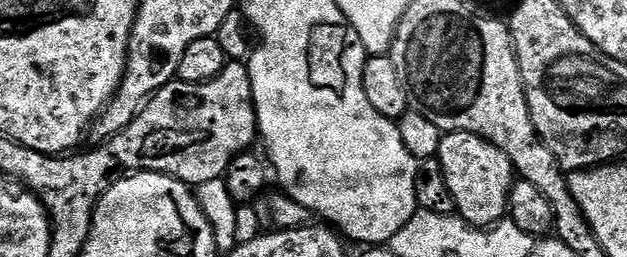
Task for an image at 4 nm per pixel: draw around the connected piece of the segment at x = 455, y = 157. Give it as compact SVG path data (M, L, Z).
M448 132L439 147L438 162L445 170L445 182L449 182L449 191L453 194L455 212L472 228L490 229L508 215L509 198L517 179L517 173L507 155L485 138L468 132Z

